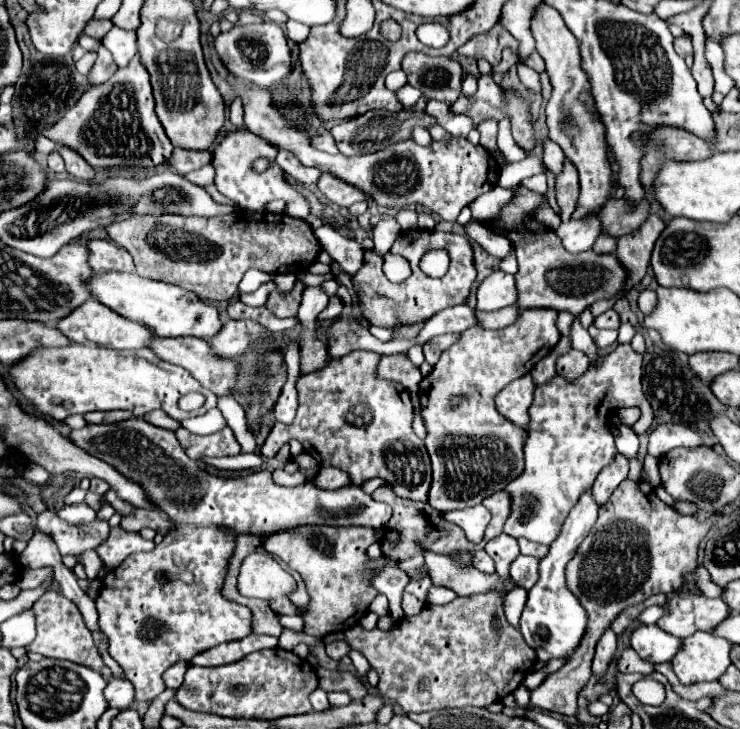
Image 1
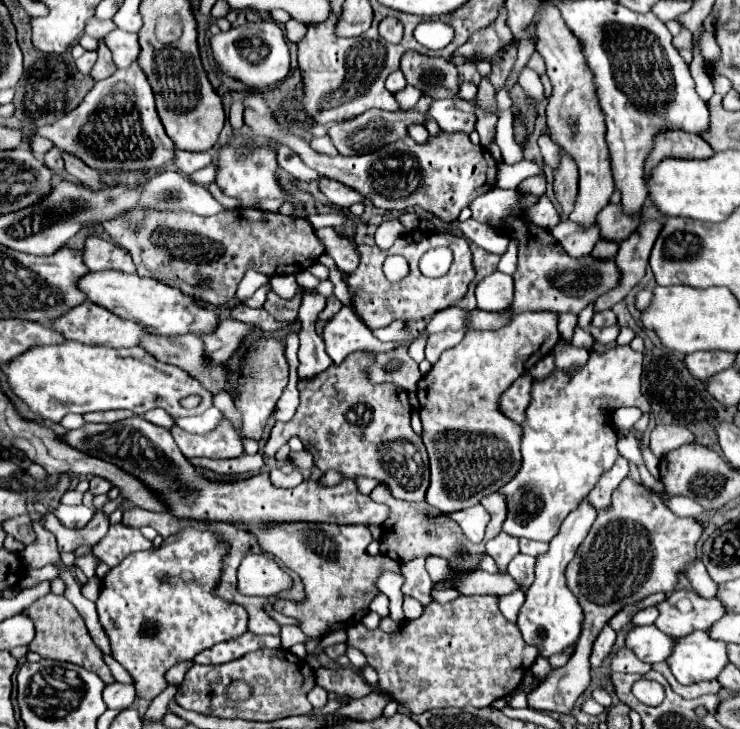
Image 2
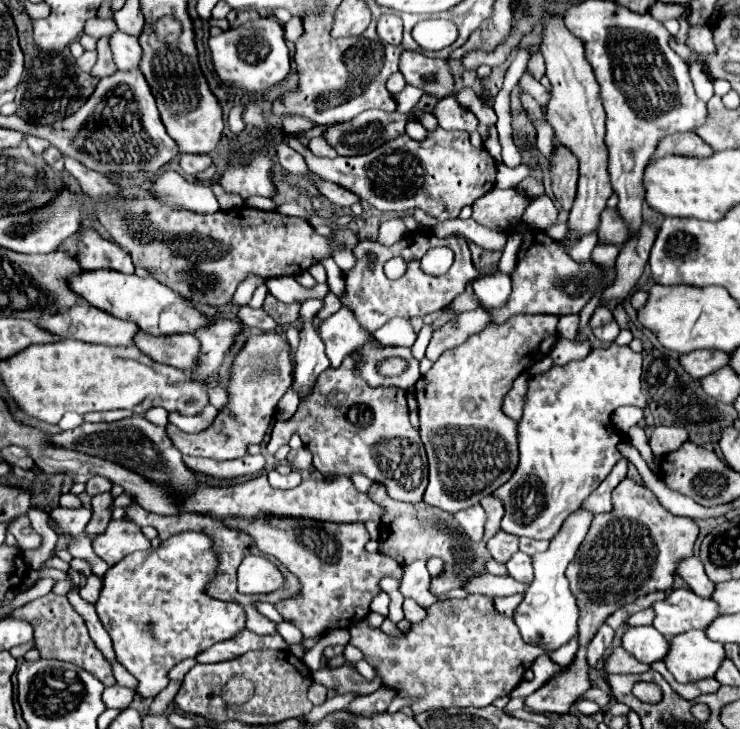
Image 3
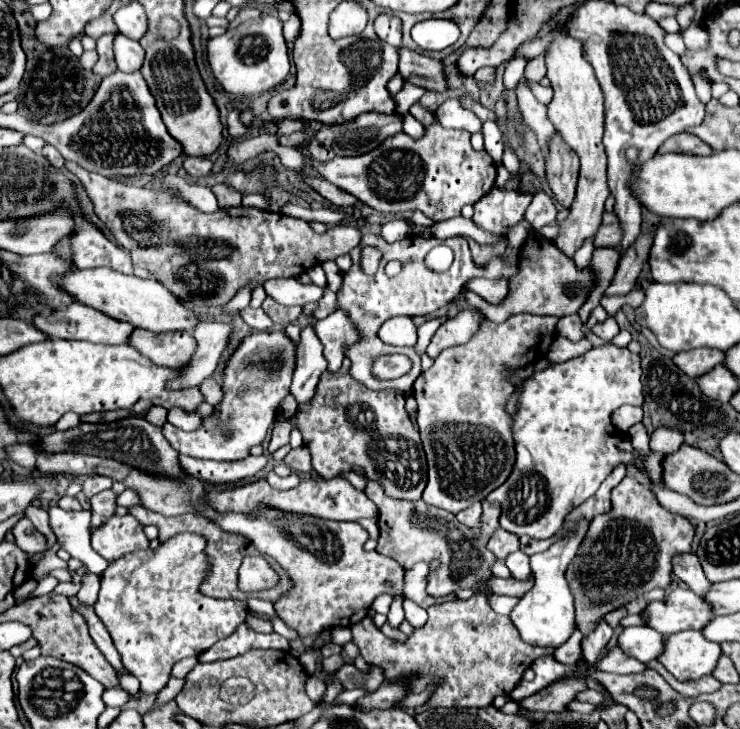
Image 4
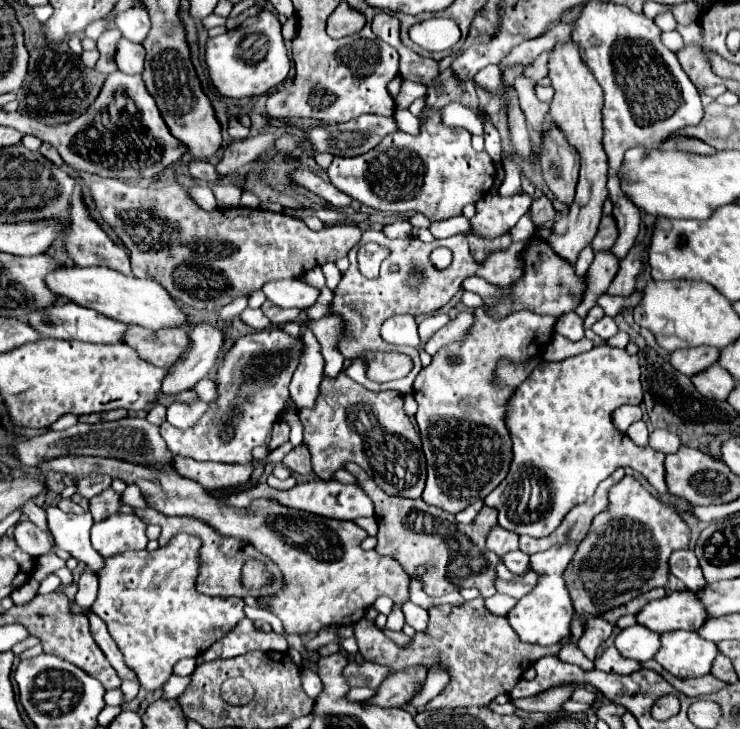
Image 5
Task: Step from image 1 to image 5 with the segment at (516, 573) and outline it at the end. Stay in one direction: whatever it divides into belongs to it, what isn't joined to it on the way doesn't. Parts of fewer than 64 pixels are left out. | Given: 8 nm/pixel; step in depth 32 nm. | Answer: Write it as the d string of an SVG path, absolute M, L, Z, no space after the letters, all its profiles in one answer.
M514 550L514 552L508 552L502 562L506 564L506 568L510 568L512 574L516 576L524 576L528 572L528 554L520 552L520 550Z

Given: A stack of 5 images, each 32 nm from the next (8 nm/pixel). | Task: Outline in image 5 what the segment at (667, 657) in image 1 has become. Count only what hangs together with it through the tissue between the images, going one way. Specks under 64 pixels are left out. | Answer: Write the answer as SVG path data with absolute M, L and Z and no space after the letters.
M636 624L630 628L624 628L616 636L616 648L622 656L634 658L638 662L650 660L660 650L660 634Z

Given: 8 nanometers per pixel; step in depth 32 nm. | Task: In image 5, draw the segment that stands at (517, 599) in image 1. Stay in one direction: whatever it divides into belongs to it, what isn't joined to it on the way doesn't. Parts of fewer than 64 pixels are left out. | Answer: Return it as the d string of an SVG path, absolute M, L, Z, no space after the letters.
M494 594L486 600L486 606L488 610L492 610L492 614L498 614L498 616L506 616L514 606L516 606L516 598L510 598L510 596L504 596L504 594Z

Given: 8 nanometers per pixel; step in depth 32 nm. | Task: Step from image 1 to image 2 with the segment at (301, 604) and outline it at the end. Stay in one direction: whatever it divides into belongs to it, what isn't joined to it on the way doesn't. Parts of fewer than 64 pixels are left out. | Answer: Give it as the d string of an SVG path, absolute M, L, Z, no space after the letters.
M290 572L289 574L293 582L292 588L286 592L282 592L280 597L295 602L304 602L304 586L302 586L302 582L300 582L300 577L294 572Z

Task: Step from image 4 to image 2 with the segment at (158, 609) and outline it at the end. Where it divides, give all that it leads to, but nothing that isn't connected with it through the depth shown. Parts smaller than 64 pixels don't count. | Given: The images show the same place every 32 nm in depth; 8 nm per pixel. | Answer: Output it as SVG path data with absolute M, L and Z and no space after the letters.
M184 528L168 536L158 548L130 554L104 576L104 584L96 600L100 624L110 638L112 658L118 660L134 680L136 698L156 698L168 686L164 674L170 666L182 660L192 660L198 652L218 642L234 640L248 630L246 608L226 602L214 594L214 588L222 576L222 562L228 548L230 546L212 530Z

